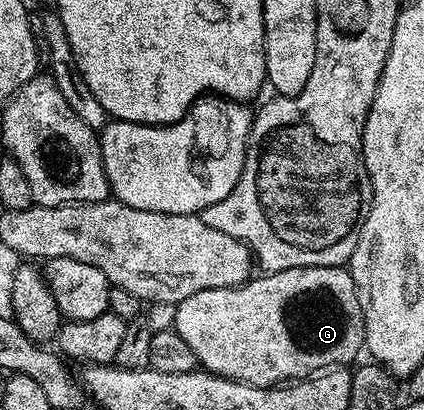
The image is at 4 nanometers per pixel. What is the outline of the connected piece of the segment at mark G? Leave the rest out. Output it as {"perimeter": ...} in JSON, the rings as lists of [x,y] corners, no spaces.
{"perimeter":[[[300,265],[297,269],[285,269],[279,273],[267,272],[266,277],[255,276],[245,284],[220,287],[219,289],[197,291],[194,295],[176,305],[174,310],[174,324],[172,329],[184,339],[191,348],[197,364],[207,373],[214,373],[218,377],[227,377],[233,381],[243,381],[249,385],[263,387],[277,387],[283,383],[293,383],[303,377],[309,377],[327,367],[346,367],[350,360],[359,352],[363,352],[366,343],[366,328],[364,327],[364,315],[360,311],[360,299],[358,289],[354,286],[354,280],[349,268],[336,265]]]}

